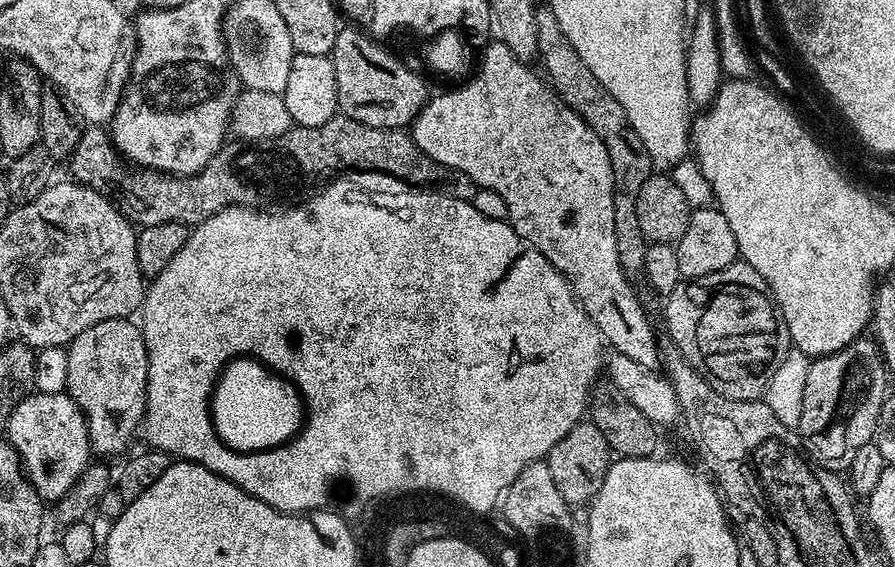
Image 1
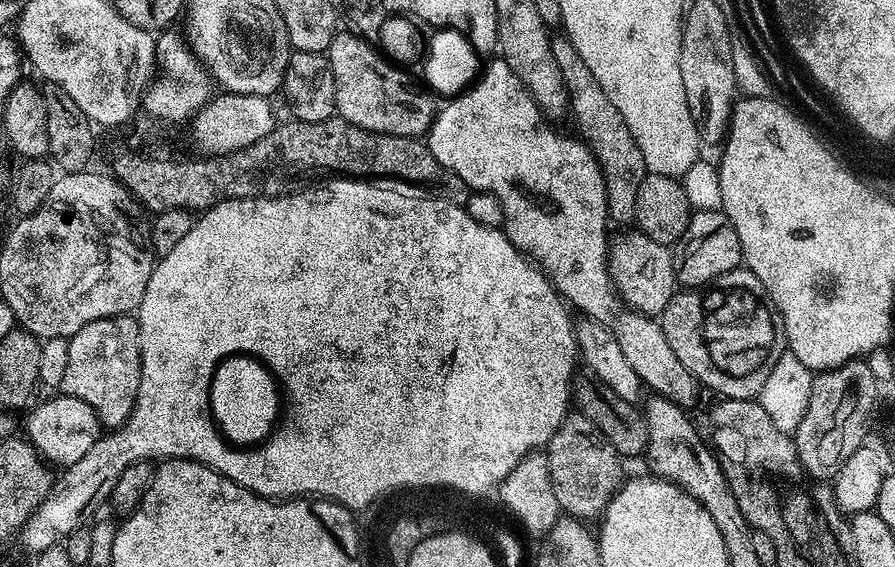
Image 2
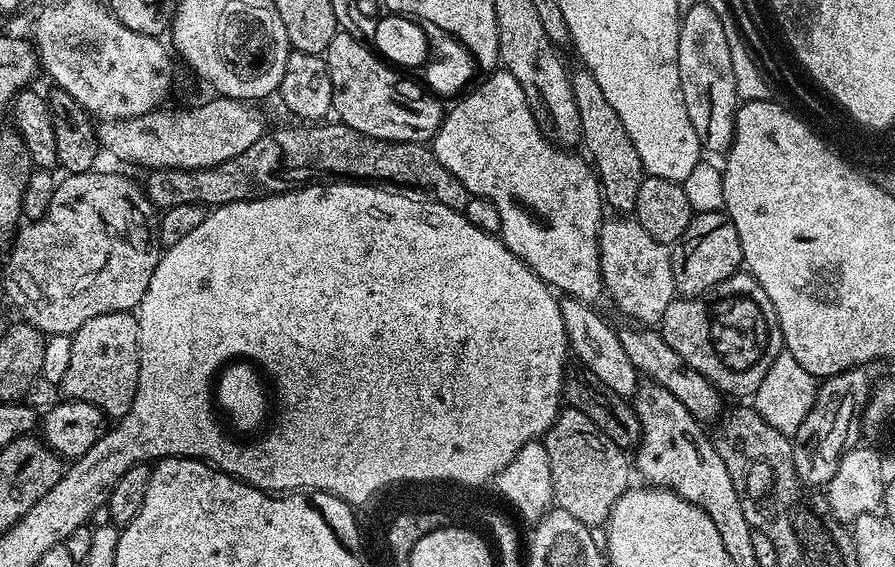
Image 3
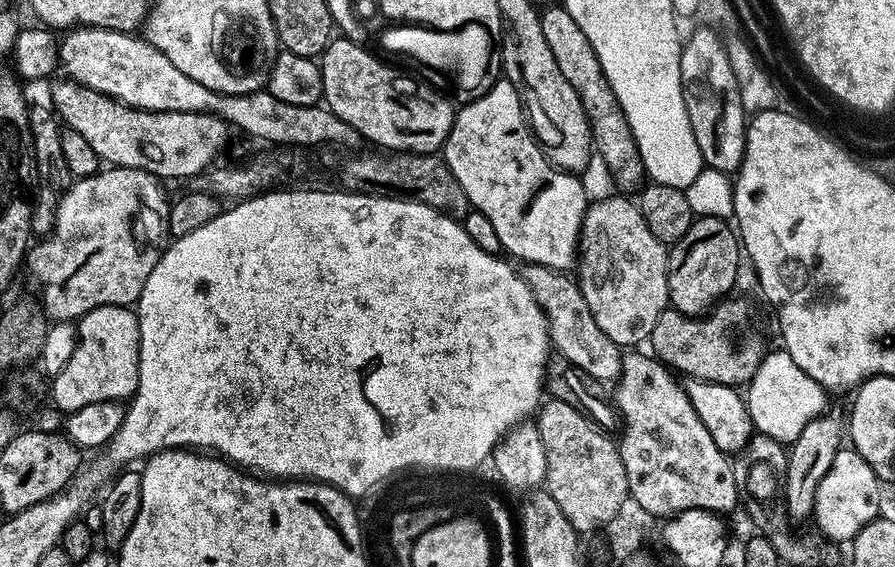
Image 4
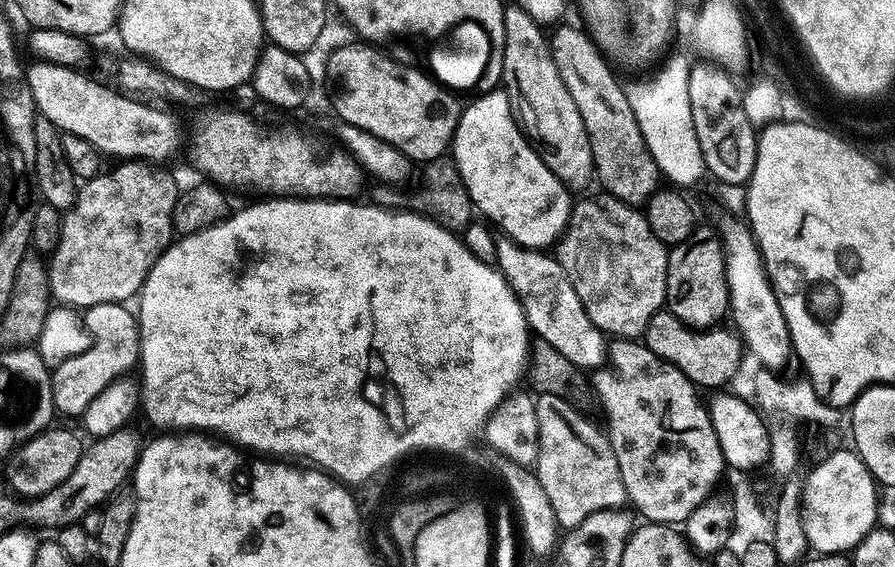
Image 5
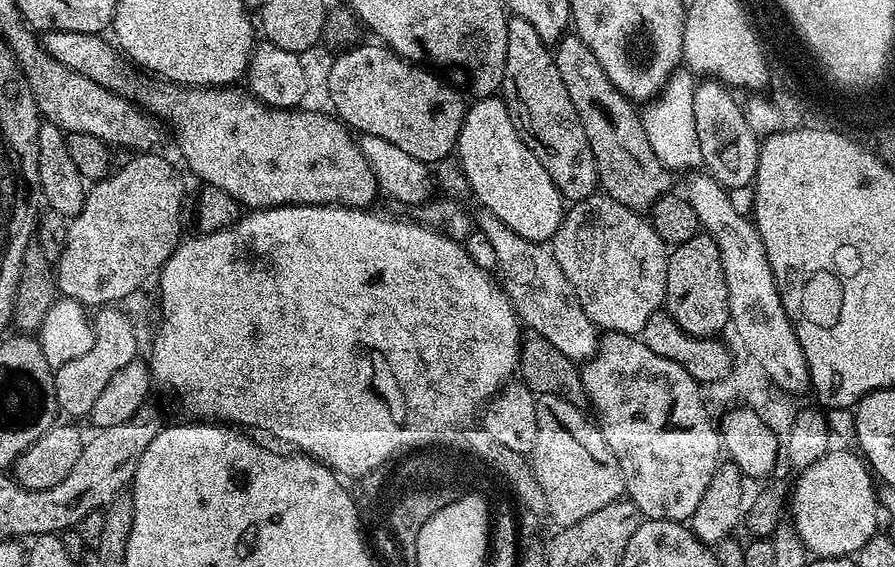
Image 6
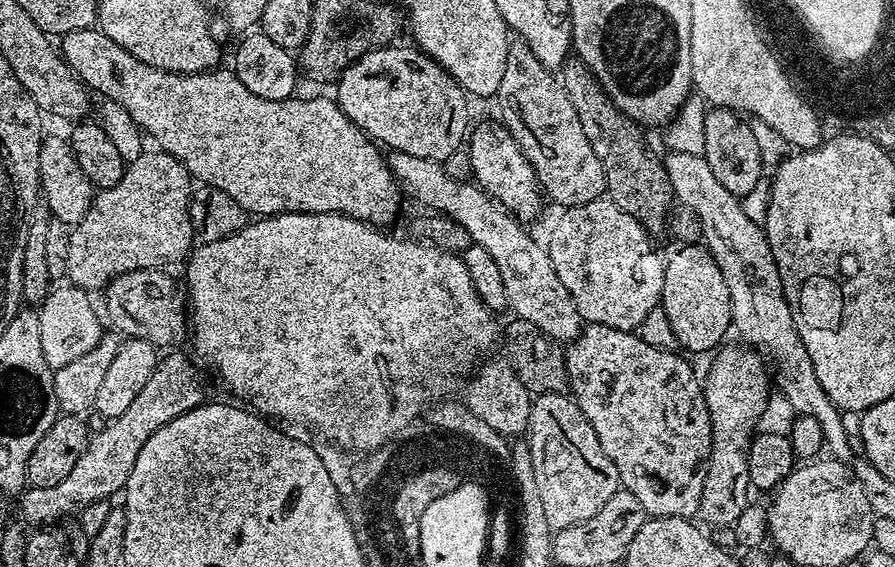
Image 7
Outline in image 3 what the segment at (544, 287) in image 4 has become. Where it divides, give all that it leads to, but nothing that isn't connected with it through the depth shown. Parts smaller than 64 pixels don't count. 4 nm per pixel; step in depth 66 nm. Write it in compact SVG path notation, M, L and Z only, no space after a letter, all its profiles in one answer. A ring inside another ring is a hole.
M564 298L559 303L571 355L575 359L577 356L583 367L588 368L594 374L598 374L598 378L602 378L602 382L606 382L606 386L610 386L610 390L614 390L619 396L635 397L638 387L638 373L636 367L630 362L630 358L626 358L626 350L622 350L620 332L617 329L612 329L595 312L597 310L595 307L583 304L581 300Z

